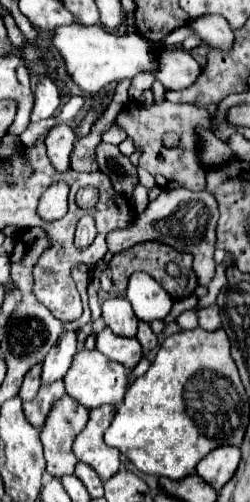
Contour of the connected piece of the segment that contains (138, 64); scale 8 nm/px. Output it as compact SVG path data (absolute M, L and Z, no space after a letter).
M70 25L70 27L58 27L52 35L54 47L60 51L60 55L66 61L66 69L72 75L74 83L86 91L86 93L98 93L106 83L120 83L124 79L134 79L140 73L156 71L156 81L160 81L166 89L186 89L190 87L198 75L200 65L196 59L182 47L162 47L156 49L146 39L142 39L136 33L110 33L102 29L100 25L84 27L84 25Z

